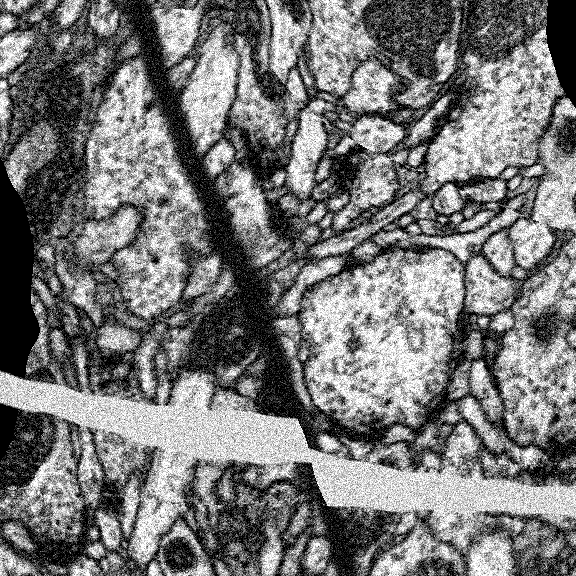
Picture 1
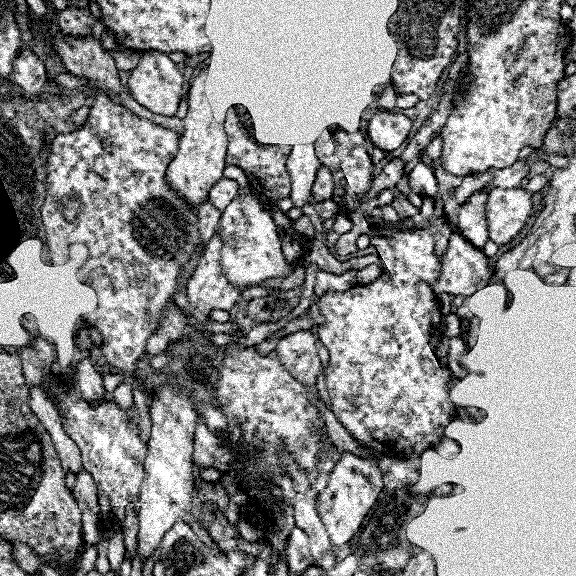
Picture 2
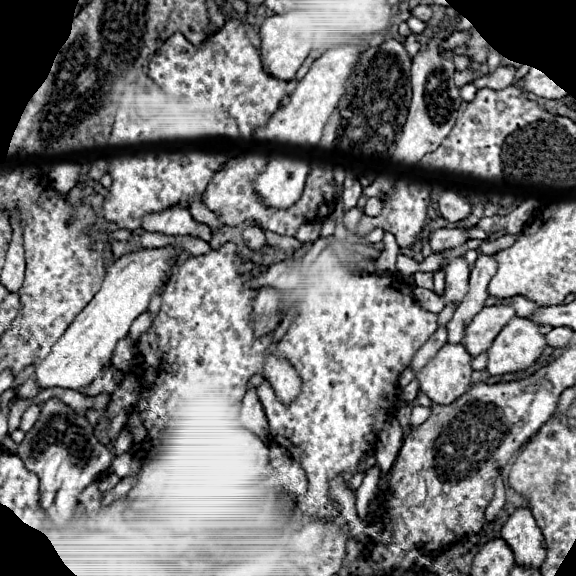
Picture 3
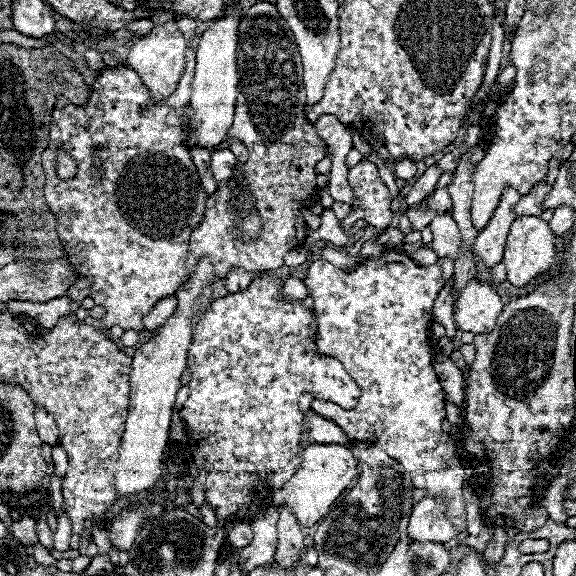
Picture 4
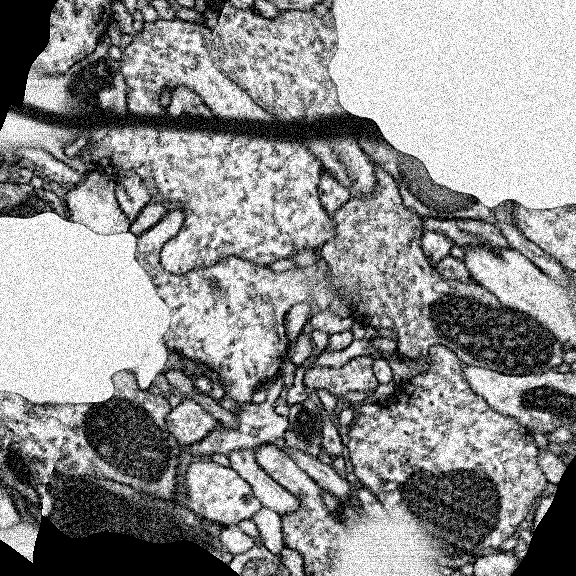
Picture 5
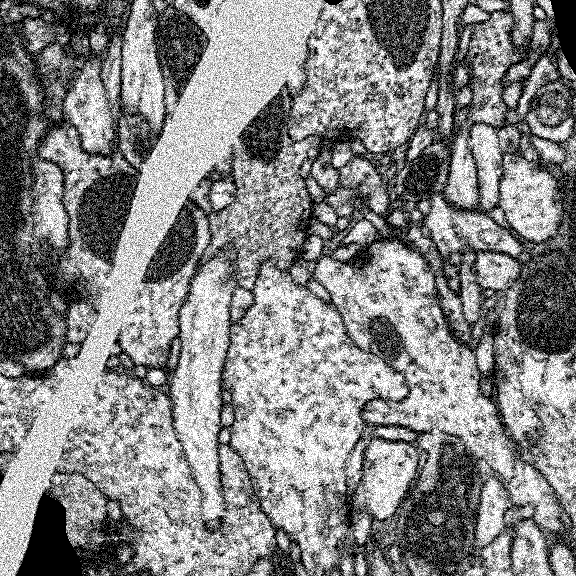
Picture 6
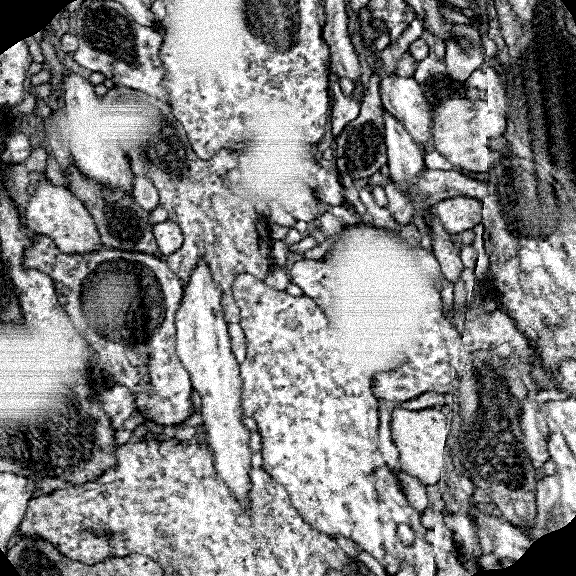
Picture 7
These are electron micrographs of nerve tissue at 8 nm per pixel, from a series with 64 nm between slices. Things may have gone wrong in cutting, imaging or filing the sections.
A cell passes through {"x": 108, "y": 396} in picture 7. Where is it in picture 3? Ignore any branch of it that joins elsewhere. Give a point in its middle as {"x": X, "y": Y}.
{"x": 96, "y": 171}

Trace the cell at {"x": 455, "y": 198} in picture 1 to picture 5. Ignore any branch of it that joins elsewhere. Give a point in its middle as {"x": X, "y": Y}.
{"x": 256, "y": 423}

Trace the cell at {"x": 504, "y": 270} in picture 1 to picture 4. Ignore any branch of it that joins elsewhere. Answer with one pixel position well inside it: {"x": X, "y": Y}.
{"x": 490, "y": 245}

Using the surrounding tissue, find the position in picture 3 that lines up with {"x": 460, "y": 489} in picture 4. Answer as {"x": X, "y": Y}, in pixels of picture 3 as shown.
{"x": 345, "y": 540}

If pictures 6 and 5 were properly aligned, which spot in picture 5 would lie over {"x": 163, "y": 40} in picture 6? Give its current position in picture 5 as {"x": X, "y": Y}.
{"x": 537, "y": 336}

